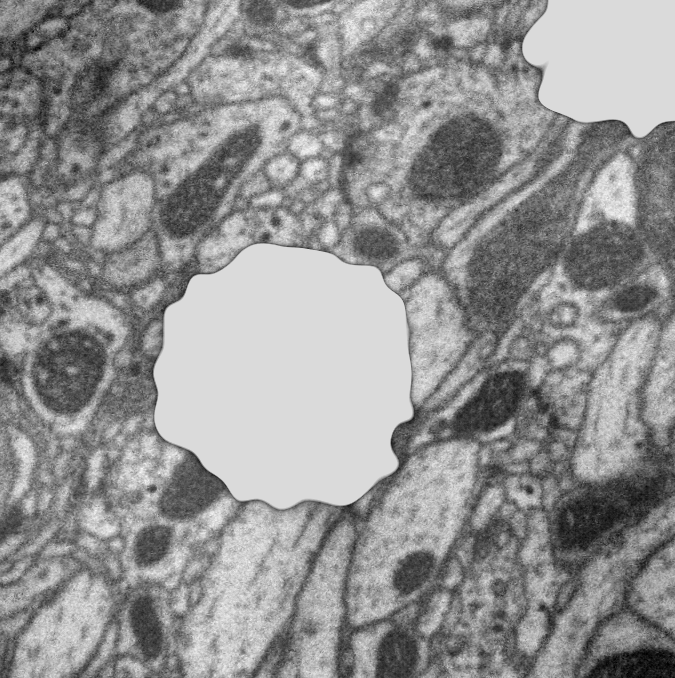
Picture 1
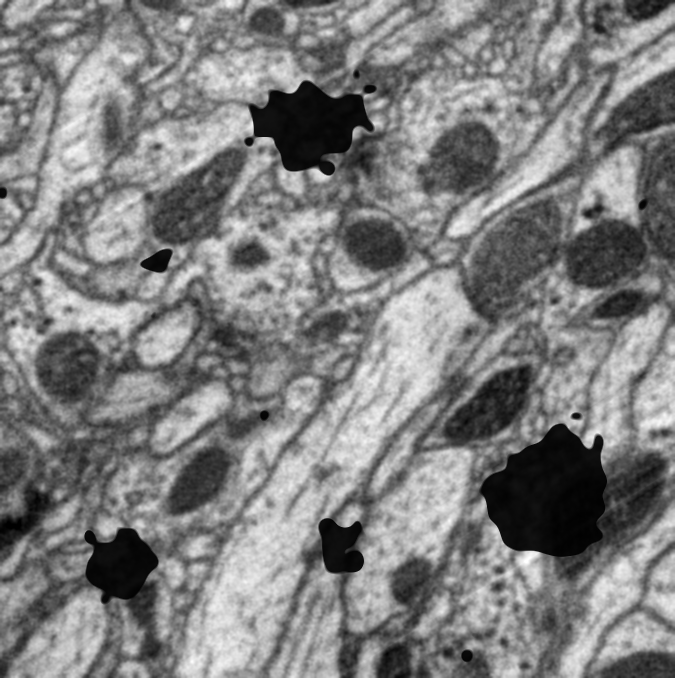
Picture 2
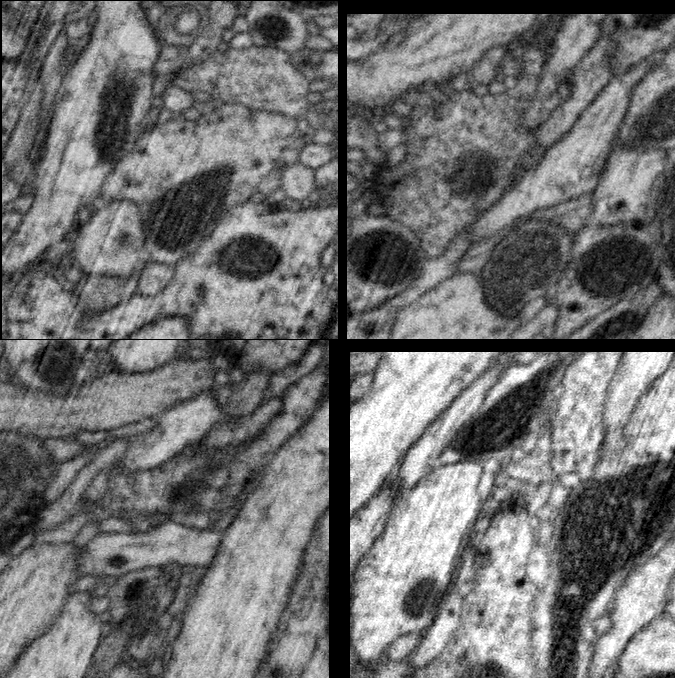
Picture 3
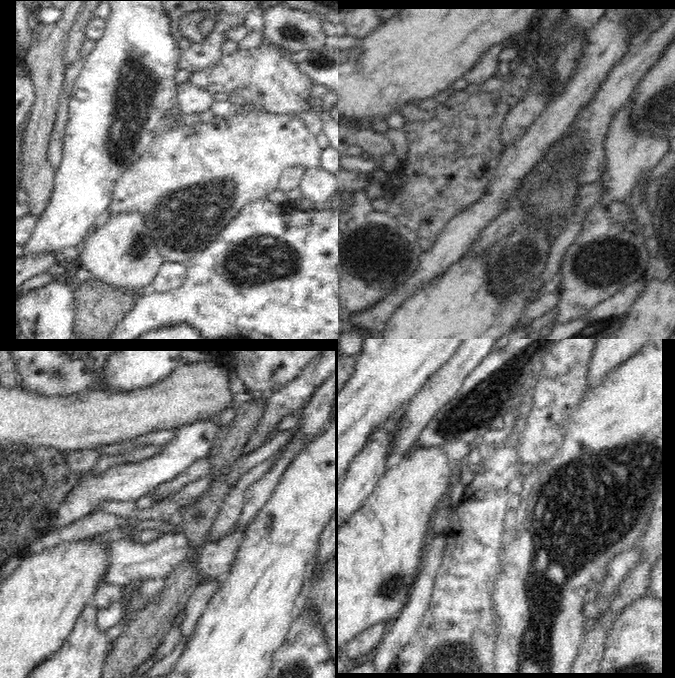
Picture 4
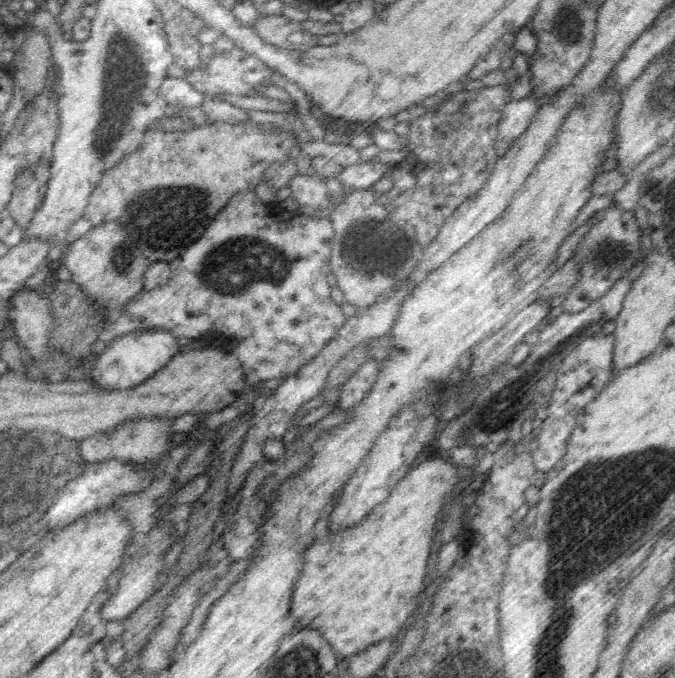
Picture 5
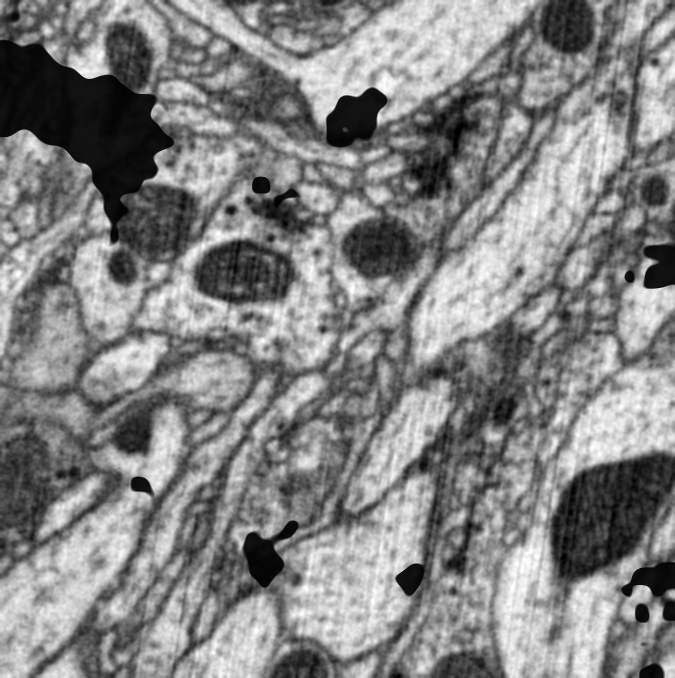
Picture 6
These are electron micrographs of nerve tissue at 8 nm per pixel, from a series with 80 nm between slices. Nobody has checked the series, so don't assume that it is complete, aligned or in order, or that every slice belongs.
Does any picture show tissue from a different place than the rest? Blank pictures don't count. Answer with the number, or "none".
none

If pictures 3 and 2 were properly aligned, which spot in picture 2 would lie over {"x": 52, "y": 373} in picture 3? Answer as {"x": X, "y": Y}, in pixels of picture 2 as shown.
{"x": 61, "y": 372}

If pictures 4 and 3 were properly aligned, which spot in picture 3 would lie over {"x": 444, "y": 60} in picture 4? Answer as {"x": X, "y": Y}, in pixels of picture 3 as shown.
{"x": 453, "y": 65}

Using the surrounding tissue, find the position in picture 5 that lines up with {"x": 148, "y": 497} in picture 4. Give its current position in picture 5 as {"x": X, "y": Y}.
{"x": 151, "y": 485}

